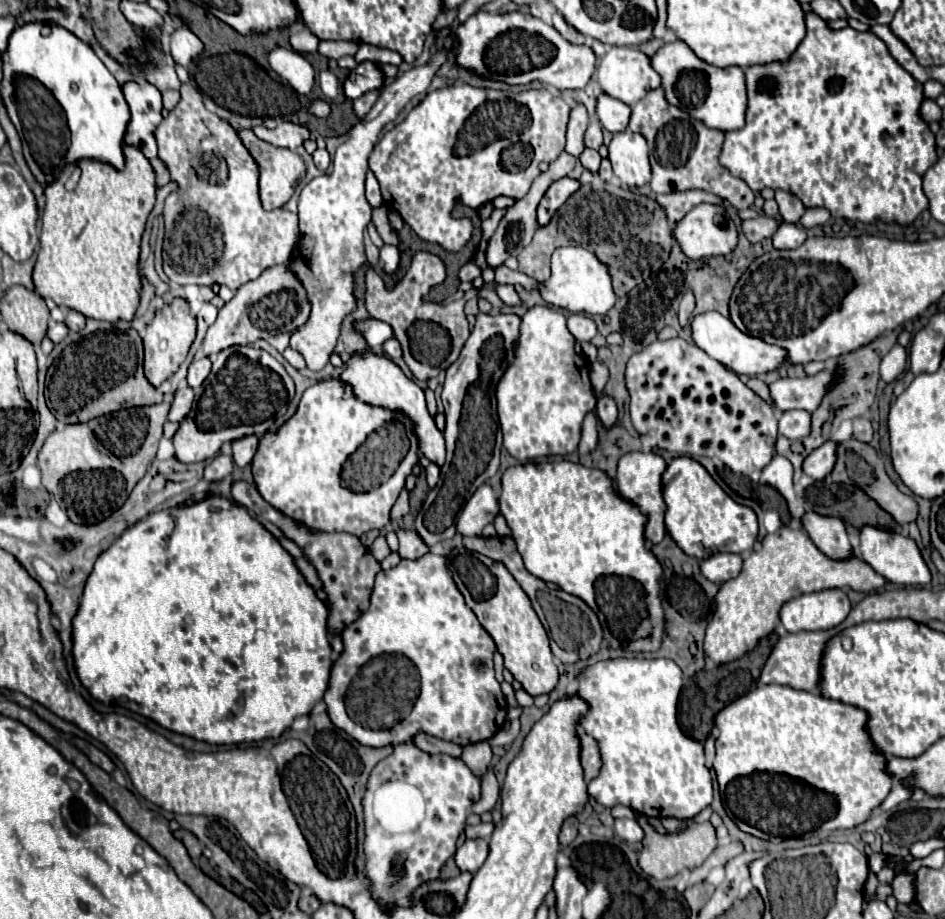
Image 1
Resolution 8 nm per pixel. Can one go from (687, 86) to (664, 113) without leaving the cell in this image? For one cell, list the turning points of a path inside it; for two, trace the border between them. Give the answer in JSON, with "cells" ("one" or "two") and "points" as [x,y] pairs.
{"cells":"two","points":[[661,87],[665,90],[666,98],[669,103],[672,103],[672,106],[680,107],[683,111],[691,114],[692,118],[704,122],[706,126]]}

